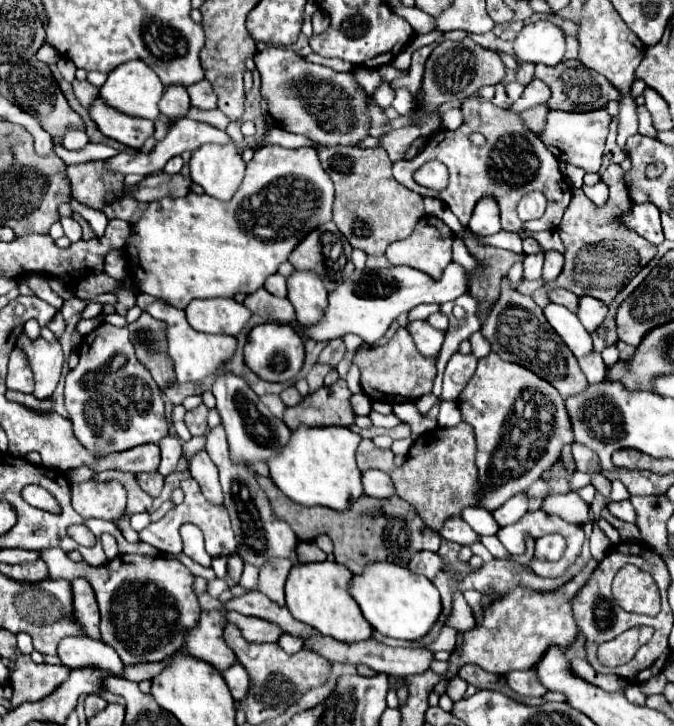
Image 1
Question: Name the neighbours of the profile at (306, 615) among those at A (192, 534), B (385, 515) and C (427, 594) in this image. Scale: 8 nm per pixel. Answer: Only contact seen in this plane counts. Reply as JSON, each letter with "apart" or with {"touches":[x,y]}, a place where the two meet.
{"A":"apart","B":{"touches":[346,566]},"C":{"touches":[359,606]}}

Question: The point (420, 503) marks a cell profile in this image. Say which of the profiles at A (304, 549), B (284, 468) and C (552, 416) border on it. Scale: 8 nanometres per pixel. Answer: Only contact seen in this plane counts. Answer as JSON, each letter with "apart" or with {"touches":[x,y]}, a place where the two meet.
{"A":"apart","B":{"touches":[355,456]},"C":{"touches":[474,458]}}

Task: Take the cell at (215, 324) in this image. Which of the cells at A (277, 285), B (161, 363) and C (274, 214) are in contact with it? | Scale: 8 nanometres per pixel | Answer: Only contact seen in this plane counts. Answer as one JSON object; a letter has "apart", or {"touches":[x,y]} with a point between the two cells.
{"A":"apart","B":"apart","C":{"touches":[208,298]}}

